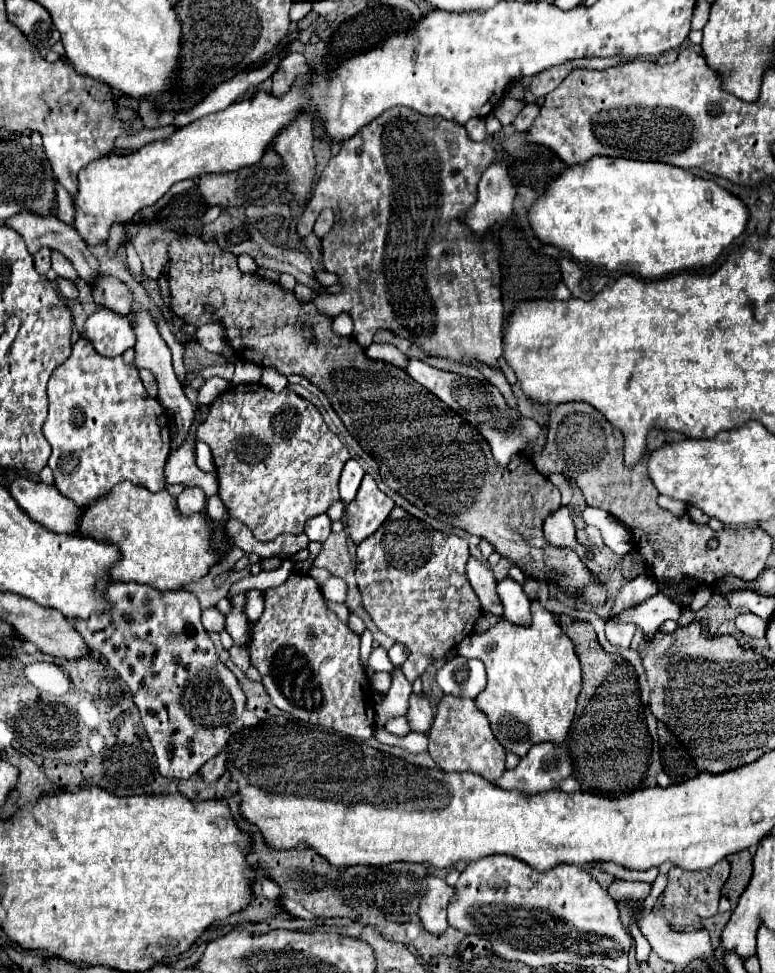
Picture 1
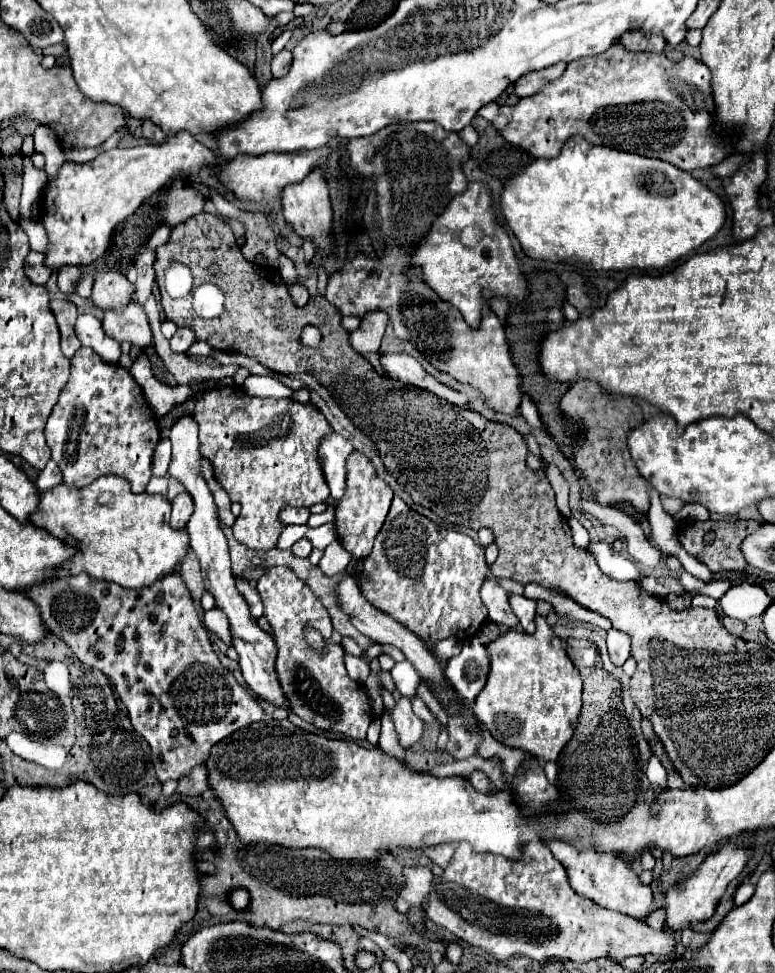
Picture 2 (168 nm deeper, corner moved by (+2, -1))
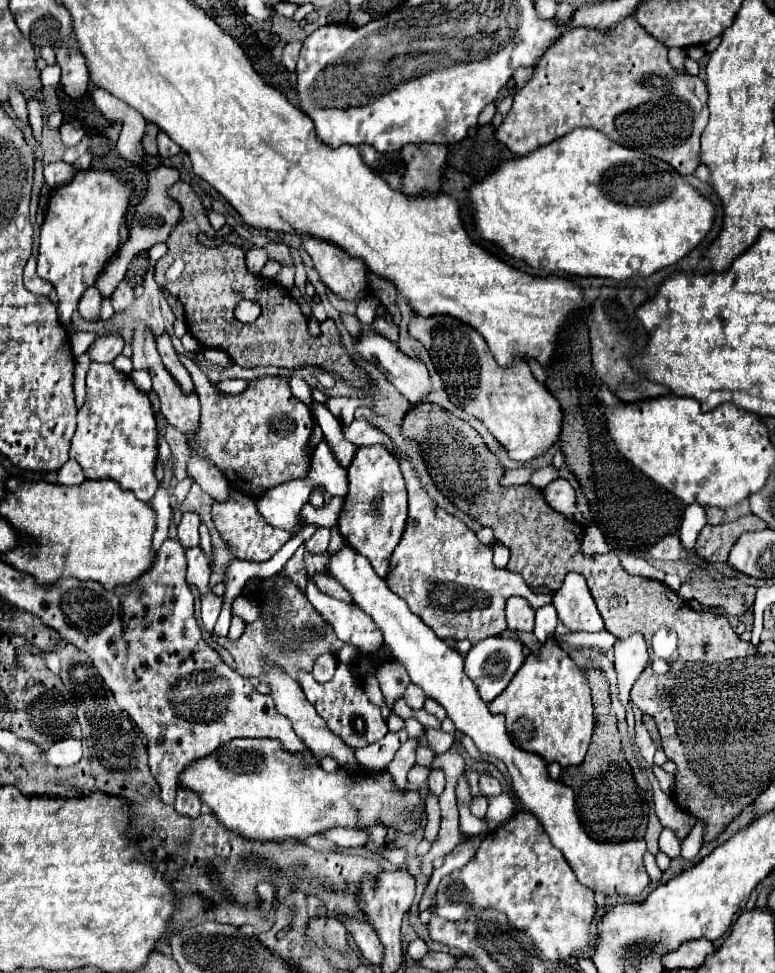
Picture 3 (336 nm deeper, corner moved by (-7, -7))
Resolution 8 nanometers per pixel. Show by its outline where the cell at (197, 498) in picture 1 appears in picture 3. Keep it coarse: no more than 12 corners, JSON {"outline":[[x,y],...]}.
{"outline":[[184,513],[178,539],[184,549],[198,545],[200,517]]}

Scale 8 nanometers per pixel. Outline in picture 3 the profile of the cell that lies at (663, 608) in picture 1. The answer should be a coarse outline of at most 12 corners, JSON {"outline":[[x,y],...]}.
{"outline":[[568,573],[552,599],[570,631],[604,631],[584,575]]}

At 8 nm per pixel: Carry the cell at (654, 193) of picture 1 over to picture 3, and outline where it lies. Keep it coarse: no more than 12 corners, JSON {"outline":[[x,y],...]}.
{"outline":[[578,127],[470,187],[534,271],[648,277],[714,225],[668,163]]}

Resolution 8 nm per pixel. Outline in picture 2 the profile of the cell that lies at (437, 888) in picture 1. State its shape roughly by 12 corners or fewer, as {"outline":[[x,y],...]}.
{"outline":[[405,867],[399,913],[419,907],[433,889],[429,867]]}

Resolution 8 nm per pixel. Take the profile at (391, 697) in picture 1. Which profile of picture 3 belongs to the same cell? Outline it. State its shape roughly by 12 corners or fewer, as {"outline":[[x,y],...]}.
{"outline":[[408,739],[386,771],[398,791],[416,765],[416,739]]}

